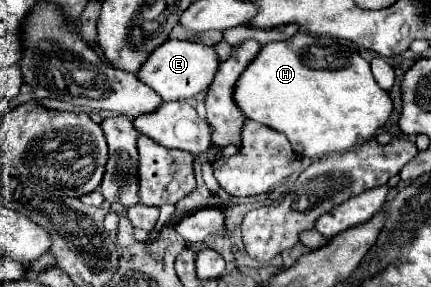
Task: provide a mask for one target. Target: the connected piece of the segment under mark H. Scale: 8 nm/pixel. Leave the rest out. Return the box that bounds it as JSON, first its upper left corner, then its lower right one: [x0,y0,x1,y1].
[232,33,392,157]

